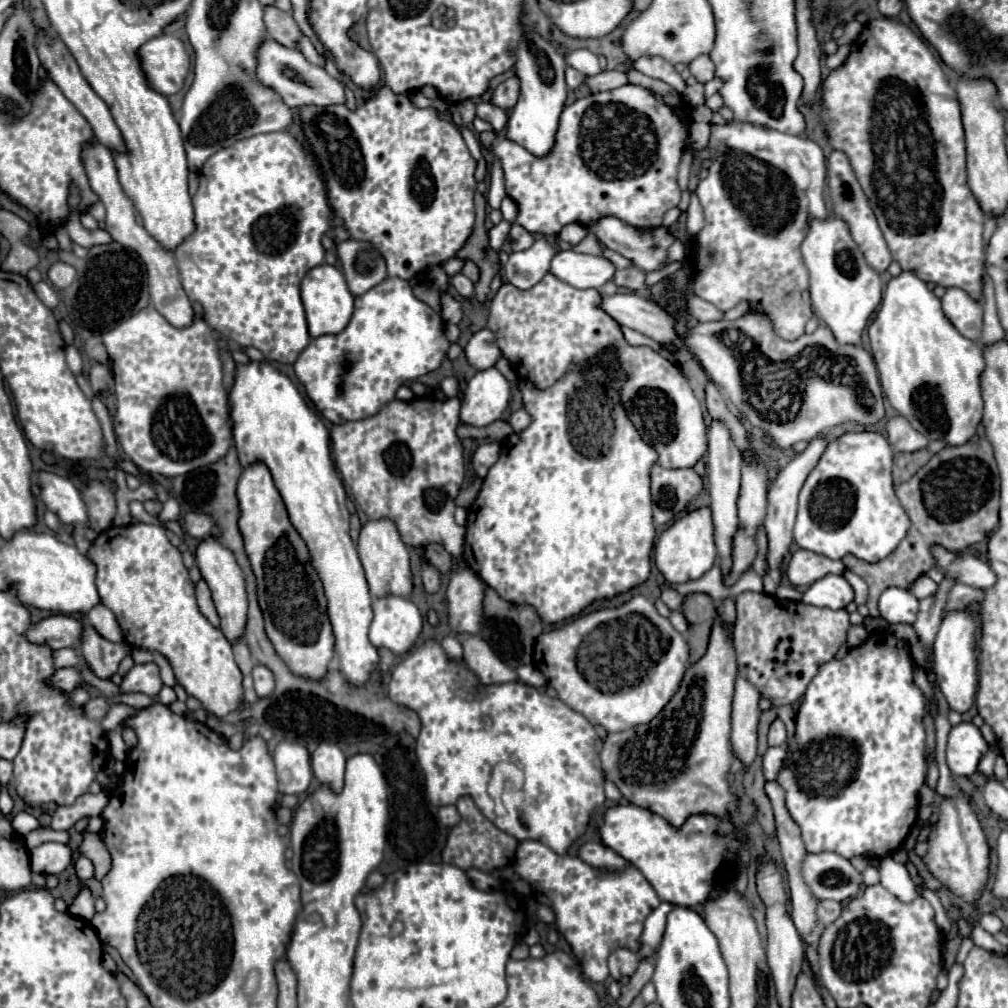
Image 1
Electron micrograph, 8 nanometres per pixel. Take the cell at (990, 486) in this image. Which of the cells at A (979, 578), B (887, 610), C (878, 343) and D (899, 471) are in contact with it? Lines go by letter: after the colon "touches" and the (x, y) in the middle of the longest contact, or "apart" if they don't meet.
A: touches (944, 549)
B: touches (883, 591)
C: touches (962, 443)
D: touches (916, 472)

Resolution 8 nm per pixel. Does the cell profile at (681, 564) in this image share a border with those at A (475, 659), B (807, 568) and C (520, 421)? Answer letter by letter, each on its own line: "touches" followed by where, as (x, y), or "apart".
A: apart
B: apart
C: apart

